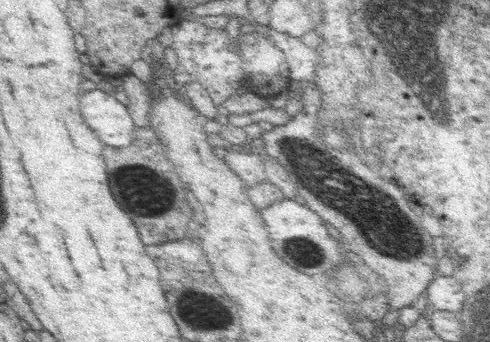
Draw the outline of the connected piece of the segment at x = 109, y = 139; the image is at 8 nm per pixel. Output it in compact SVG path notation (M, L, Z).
M102 90L84 92L80 96L80 110L86 124L106 146L124 148L132 140L138 142L141 139L126 108L112 94Z

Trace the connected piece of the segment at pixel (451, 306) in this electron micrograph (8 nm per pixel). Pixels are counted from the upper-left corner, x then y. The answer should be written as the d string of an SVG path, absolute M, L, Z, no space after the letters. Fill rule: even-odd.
M436 275L426 289L429 310L456 314L461 310L465 294L453 276Z

